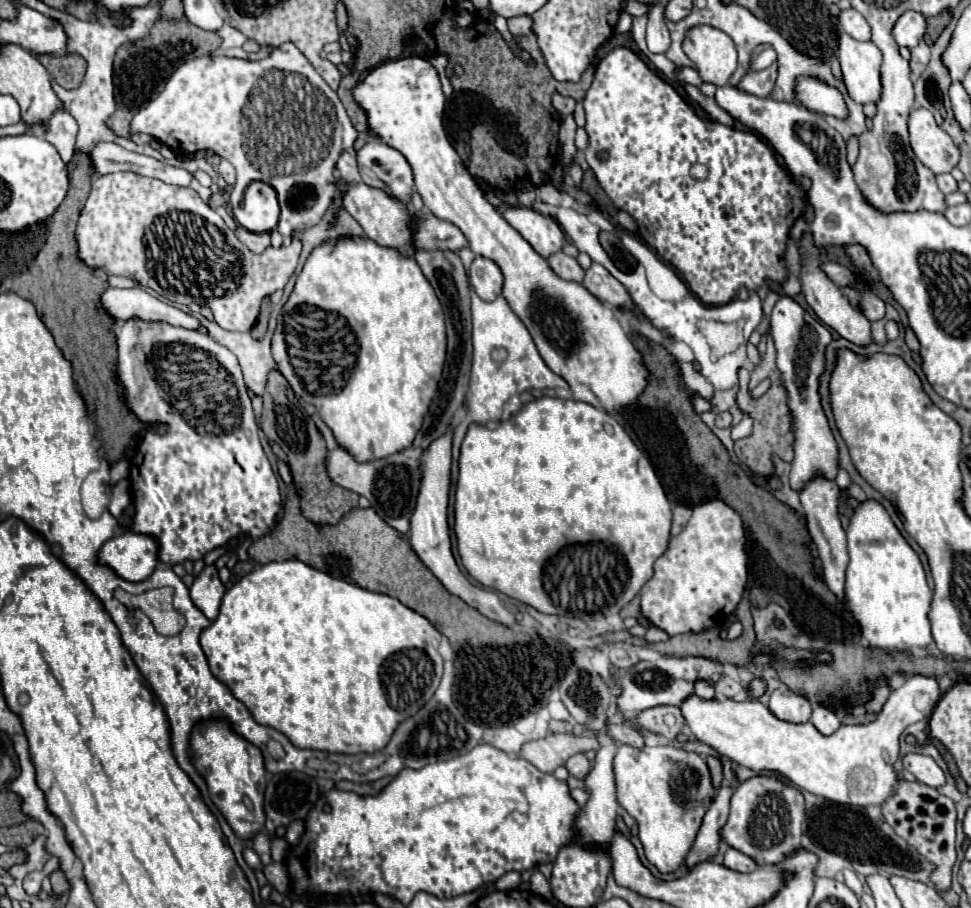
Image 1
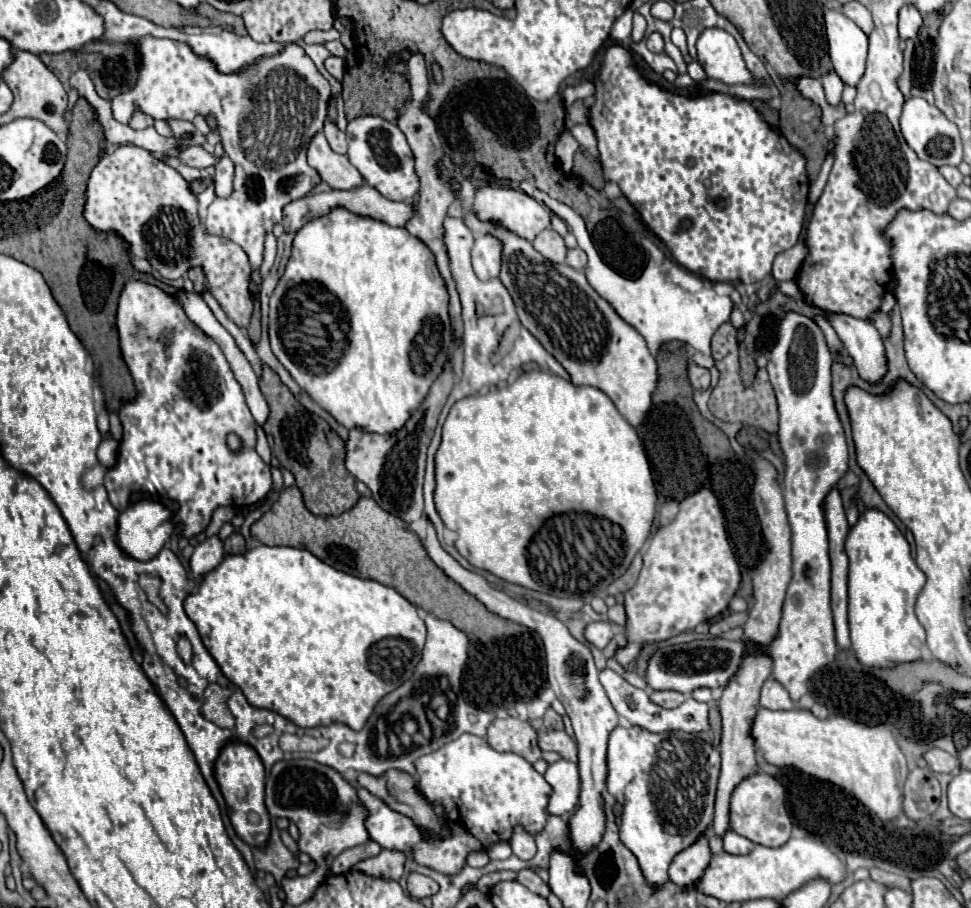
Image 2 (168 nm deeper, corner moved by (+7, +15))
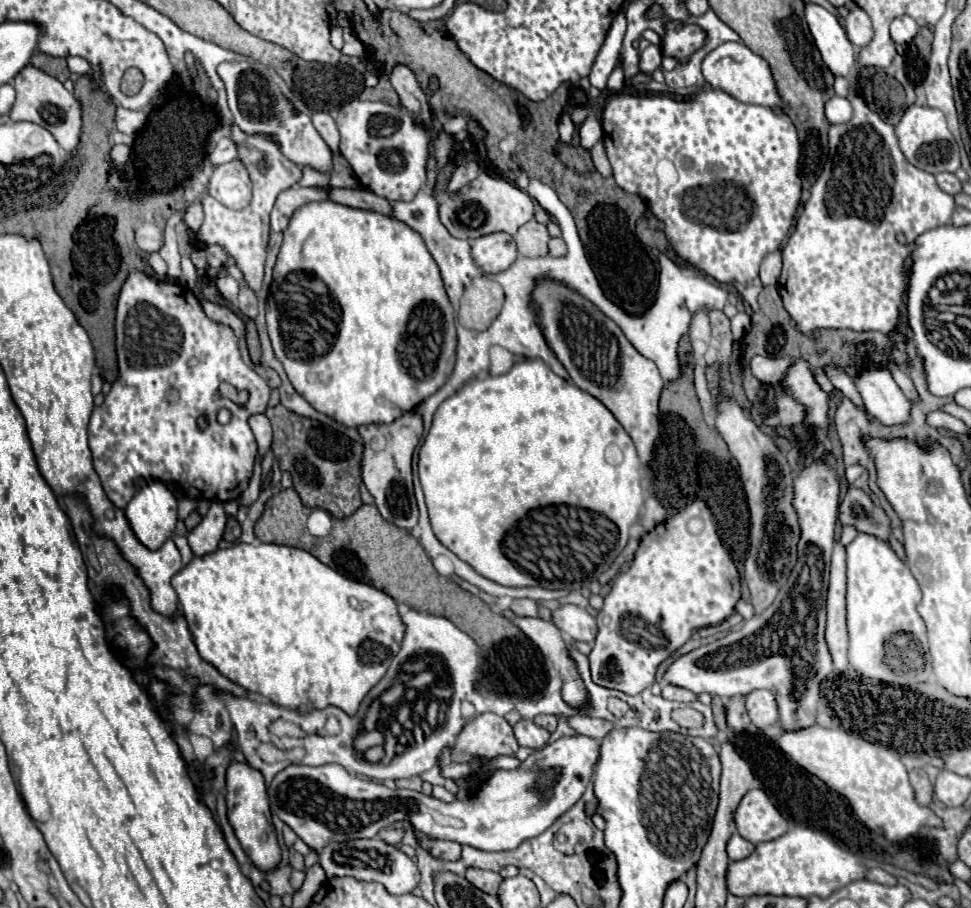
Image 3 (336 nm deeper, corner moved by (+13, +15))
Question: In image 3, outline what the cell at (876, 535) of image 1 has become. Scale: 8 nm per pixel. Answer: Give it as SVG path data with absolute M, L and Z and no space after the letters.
M859 532L851 544L847 544L847 628L849 628L849 662L851 666L867 676L877 678L883 682L893 684L895 672L885 664L885 642L893 634L913 634L913 638L921 644L921 648L927 648L927 636L925 636L925 624L921 616L917 614L915 606L921 600L921 590L917 580L913 578L907 564L895 554L895 550L889 546L889 542Z

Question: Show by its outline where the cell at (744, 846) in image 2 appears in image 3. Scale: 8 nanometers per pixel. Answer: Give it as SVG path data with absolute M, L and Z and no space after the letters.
M737 832L731 836L731 840L727 842L727 854L731 860L743 860L745 856L749 856L753 852L753 844L745 838L741 838Z

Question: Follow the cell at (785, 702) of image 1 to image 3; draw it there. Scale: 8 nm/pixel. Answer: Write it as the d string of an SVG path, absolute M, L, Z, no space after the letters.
M753 690L745 700L745 708L753 724L757 724L761 730L767 730L779 722L779 706L769 690Z

